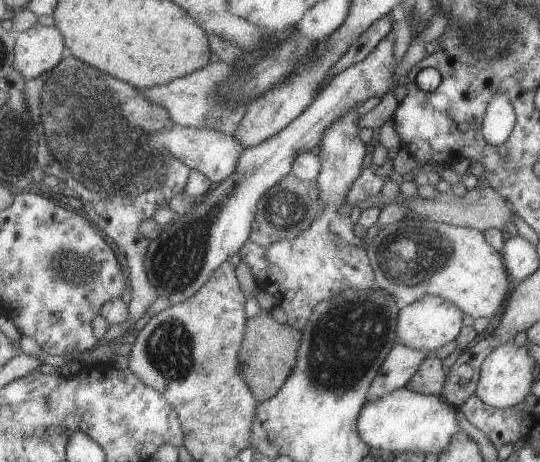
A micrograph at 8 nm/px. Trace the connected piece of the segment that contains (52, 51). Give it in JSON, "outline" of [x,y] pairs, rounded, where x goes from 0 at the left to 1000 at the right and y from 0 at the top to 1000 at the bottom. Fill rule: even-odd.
{"outline":[[[69,52],[61,63],[31,71],[30,149],[52,171],[76,167],[102,149],[130,117],[109,56]]]}

